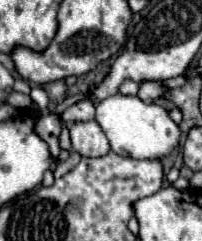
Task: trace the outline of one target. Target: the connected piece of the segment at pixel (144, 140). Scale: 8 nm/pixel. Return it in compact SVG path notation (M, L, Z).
M115 94L97 104L95 114L97 124L105 132L105 136L111 142L111 150L119 156L129 158L149 158L149 160L161 160L169 156L175 146L179 144L179 126L169 118L167 110L159 104L147 104L141 102L137 96L123 96Z

